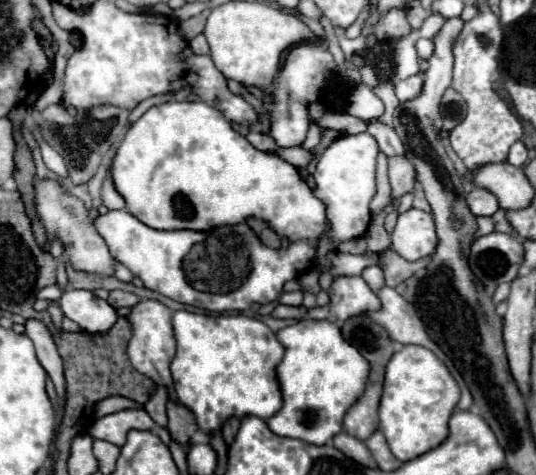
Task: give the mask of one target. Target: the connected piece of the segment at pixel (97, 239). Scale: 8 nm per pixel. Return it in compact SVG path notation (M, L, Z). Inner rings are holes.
M44 179L44 181L36 181L36 209L46 231L58 237L62 243L66 243L68 261L76 269L82 269L86 273L98 273L98 275L112 275L114 257L110 255L104 239L98 235L80 199L72 197L60 183L52 183Z

